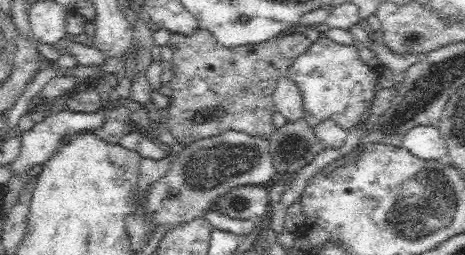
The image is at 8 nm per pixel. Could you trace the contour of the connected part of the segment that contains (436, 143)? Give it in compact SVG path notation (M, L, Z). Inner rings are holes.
M415 124L402 135L401 146L420 158L447 159L449 154L437 125Z

